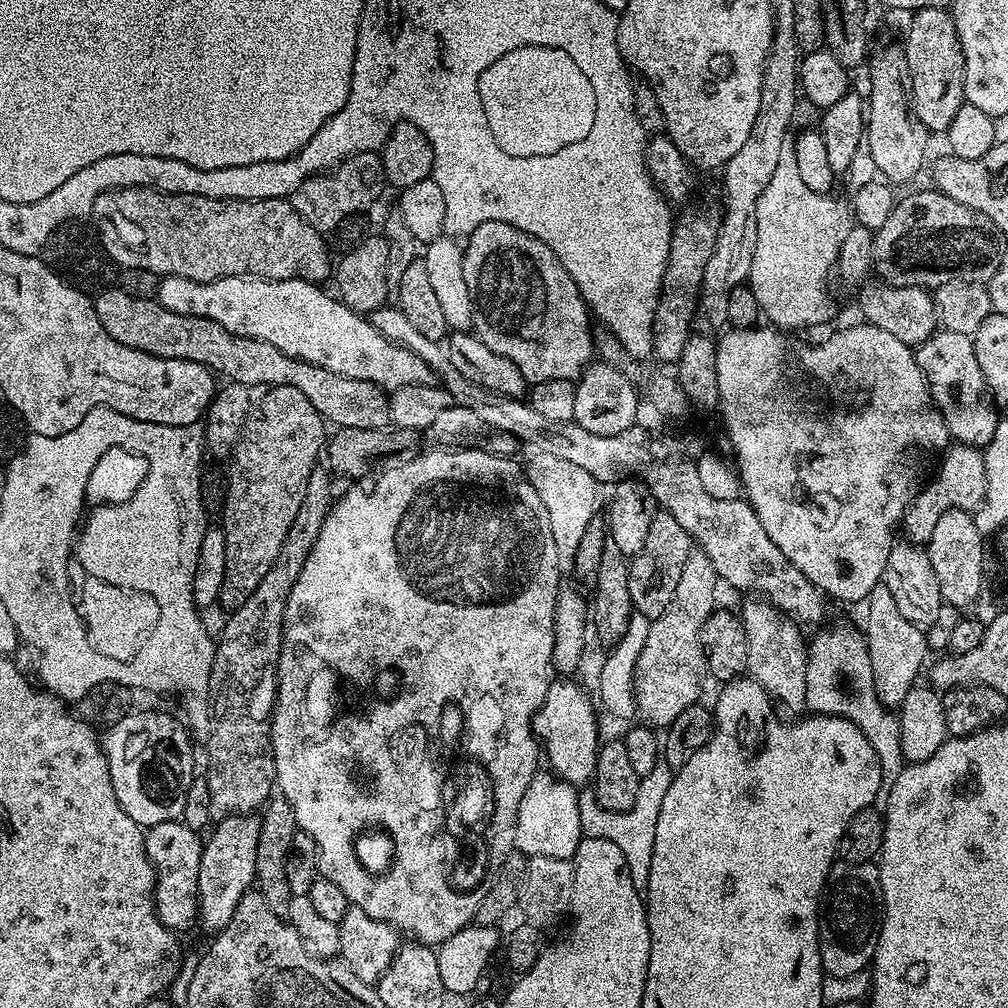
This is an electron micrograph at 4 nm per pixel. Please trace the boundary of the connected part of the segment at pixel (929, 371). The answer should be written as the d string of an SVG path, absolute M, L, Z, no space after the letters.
M938 330L926 343L915 349L916 361L932 392L932 402L940 409L949 437L957 444L984 450L994 438L1001 417L984 380L982 366L974 354L973 337Z

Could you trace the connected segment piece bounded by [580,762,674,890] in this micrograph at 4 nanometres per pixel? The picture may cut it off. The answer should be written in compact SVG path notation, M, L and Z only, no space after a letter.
M658 763L650 774L640 778L638 798L634 798L634 806L625 812L611 812L602 807L595 795L585 795L580 802L580 831L585 837L593 836L614 842L618 850L622 850L622 858L626 858L626 866L634 886L647 889L650 878L650 858L654 854L654 830L658 830L658 810L662 810L662 798L666 798L666 790L670 790L674 772L664 763Z

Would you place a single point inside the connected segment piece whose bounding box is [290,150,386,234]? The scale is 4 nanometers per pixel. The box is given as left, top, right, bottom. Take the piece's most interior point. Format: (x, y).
(326, 199)

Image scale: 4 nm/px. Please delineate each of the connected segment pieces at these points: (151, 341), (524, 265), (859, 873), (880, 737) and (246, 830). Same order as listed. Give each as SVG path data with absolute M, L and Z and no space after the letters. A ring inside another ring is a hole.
M111 292L103 295L95 310L98 322L116 342L138 352L160 359L198 362L225 376L225 381L247 385L252 390L267 389L273 381L299 384L310 398L310 406L329 425L336 428L383 428L389 423L388 396L377 384L342 378L330 370L322 370L295 356L282 354L278 346L254 338L246 338L218 326L210 318L174 314L155 299L143 300L139 294ZM221 372L221 373L220 373Z
M484 222L466 238L463 245L464 258L461 260L462 274L466 278L468 295L473 301L480 302L484 296L484 280L495 274L495 264L500 264L500 276L504 280L528 280L528 292L532 297L525 304L504 304L500 312L490 305L479 305L478 312L496 320L505 332L495 332L488 320L477 319L475 331L481 342L490 346L502 358L510 358L514 366L523 374L525 381L533 385L550 379L575 381L584 375L594 360L594 328L588 325L590 309L580 297L578 286L566 274L566 270L555 254L537 239L506 222ZM500 316L500 317L499 317Z
M836 862L820 893L820 961L825 973L838 978L865 971L876 953L876 937L882 919L880 869L875 863Z
M840 628L837 632L820 632L811 637L806 666L806 703L820 704L820 708L836 708L836 716L853 720L866 734L874 754L878 754L884 784L890 786L906 763L900 737L900 721L895 711L889 710L876 697L876 683L872 677L867 639L856 628ZM840 676L852 683L852 693L840 689Z
M233 814L223 817L216 829L211 829L212 837L203 841L204 849L198 868L198 920L204 923L204 928L209 934L215 934L228 925L230 918L234 918L234 910L238 902L257 883L255 872L255 852L258 850L259 828L261 817L256 814Z

